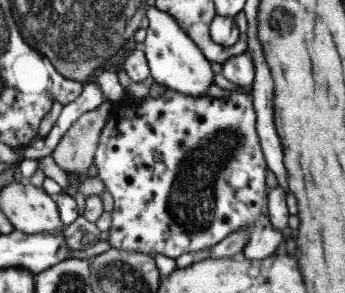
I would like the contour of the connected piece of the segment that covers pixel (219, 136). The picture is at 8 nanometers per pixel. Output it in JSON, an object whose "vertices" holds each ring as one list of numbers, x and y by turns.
{"vertices":[[169,89,157,98,147,95,139,99,137,117,135,111,121,117,117,113,113,129,111,116,108,116,94,163,99,179,114,199,112,226,108,229,112,248,150,255,162,253,165,257,177,259,183,253,194,254,211,247,242,227,248,227,250,231,241,251,242,257,262,260,281,247,283,234,274,229,268,218,265,182,268,165,257,134,252,94,229,91,231,94,227,98,212,98,209,95,191,97]]}

